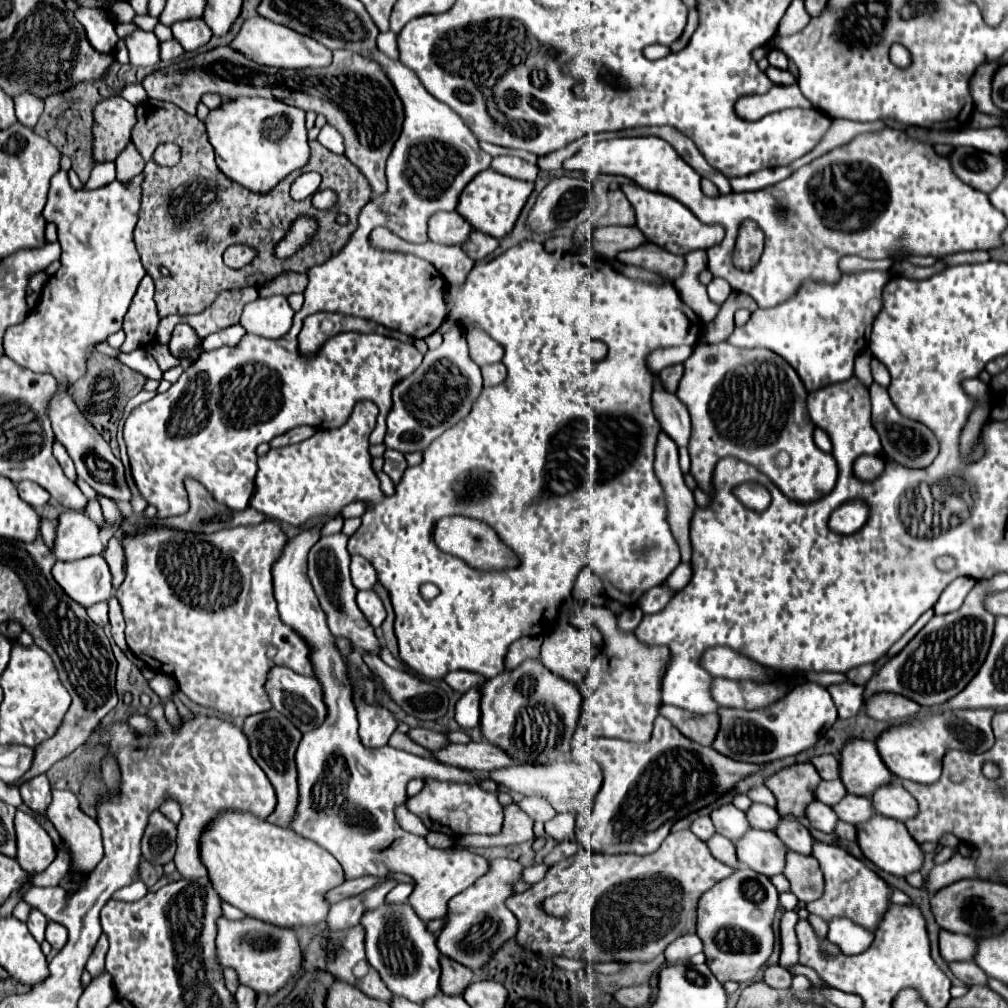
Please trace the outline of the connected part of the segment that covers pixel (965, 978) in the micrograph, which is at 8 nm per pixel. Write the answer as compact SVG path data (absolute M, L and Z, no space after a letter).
M953 962L949 964L949 968L967 986L975 986L975 984L987 986L987 974L975 962Z

